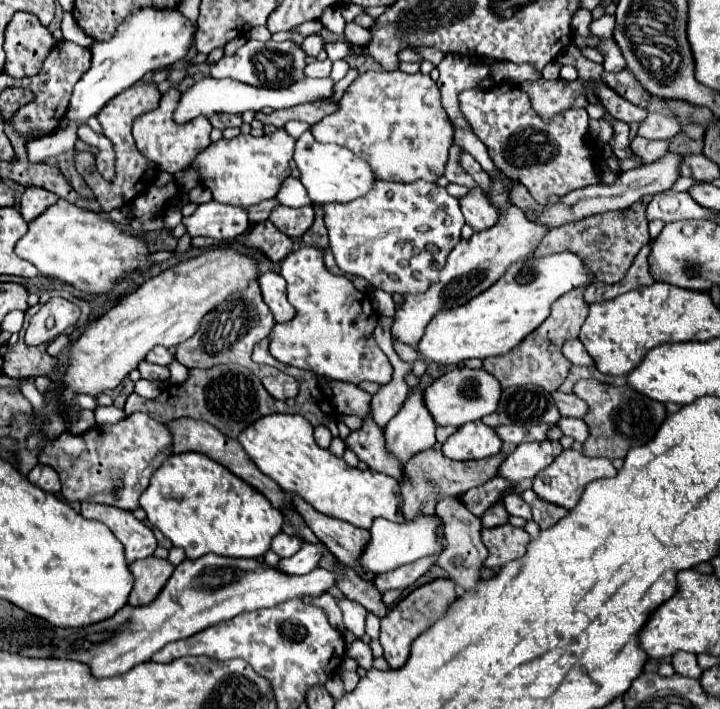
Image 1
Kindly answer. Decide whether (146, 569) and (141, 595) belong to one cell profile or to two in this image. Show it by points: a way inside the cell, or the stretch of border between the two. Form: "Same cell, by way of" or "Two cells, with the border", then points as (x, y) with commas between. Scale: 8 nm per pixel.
Same cell, by way of (141, 582)

